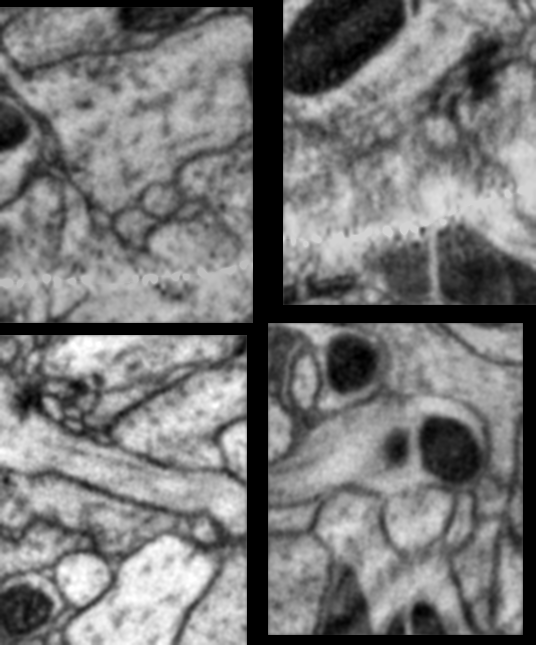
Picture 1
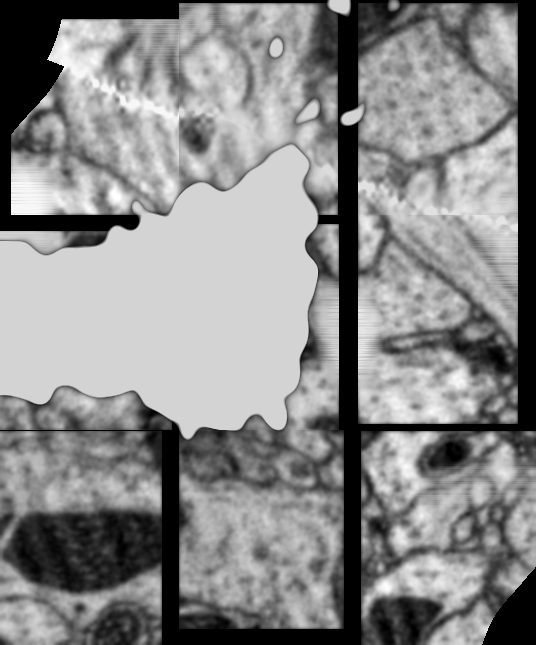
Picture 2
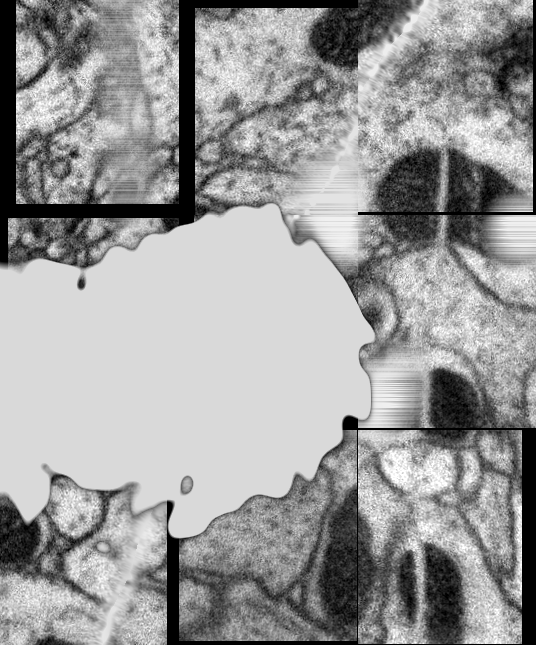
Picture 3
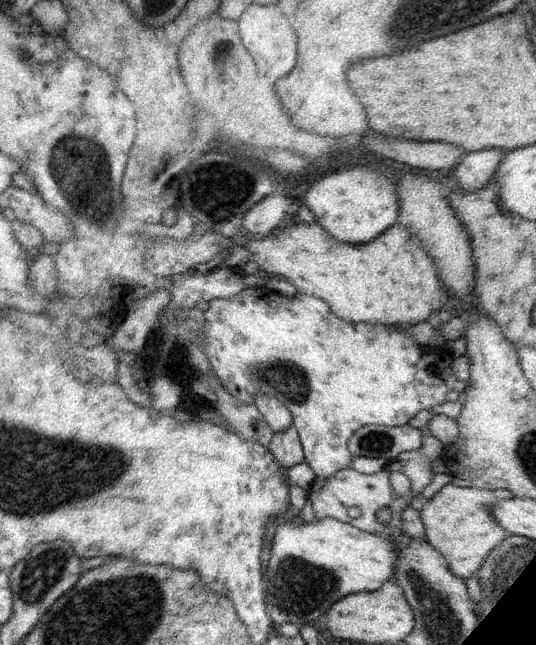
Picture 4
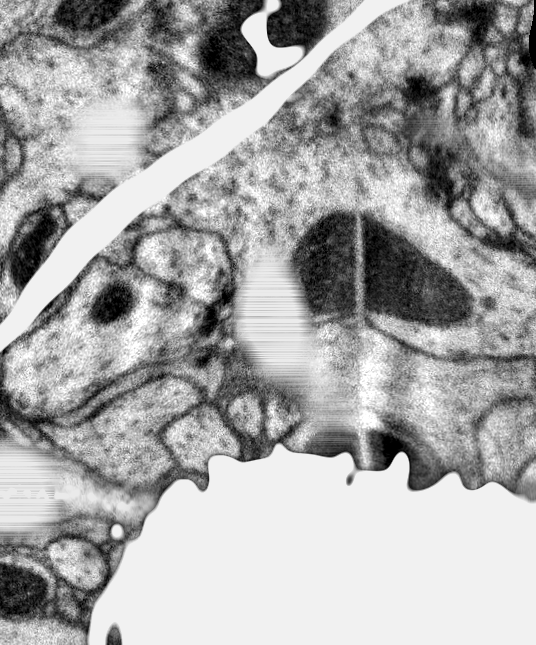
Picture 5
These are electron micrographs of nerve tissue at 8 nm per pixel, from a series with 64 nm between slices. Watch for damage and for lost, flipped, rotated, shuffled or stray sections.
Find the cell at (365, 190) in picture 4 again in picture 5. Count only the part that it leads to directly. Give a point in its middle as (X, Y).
(202, 441)

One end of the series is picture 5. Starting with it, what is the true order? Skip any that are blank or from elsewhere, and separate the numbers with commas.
5, 3, 1, 2, 4

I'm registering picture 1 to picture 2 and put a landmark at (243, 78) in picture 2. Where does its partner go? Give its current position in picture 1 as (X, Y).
(394, 530)

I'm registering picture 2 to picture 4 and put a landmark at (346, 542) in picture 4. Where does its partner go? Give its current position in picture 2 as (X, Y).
(431, 567)

